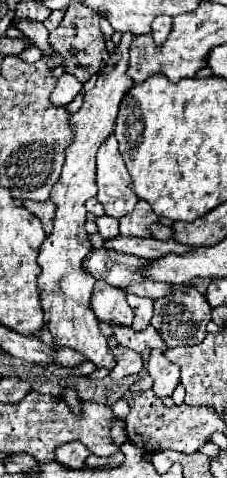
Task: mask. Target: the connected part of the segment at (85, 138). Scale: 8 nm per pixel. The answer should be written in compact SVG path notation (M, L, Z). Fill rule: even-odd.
M121 41L107 67L103 69L101 77L97 79L95 87L91 91L85 91L85 99L83 99L83 105L77 113L71 115L71 131L73 131L73 141L71 145L65 149L65 165L63 165L63 171L61 171L61 177L57 181L57 185L51 189L51 201L57 205L57 215L55 215L55 225L53 225L53 231L47 235L47 239L43 241L41 245L41 251L39 251L39 265L41 265L41 273L37 277L37 287L39 287L39 293L41 293L41 307L43 311L47 313L47 319L49 319L49 331L51 335L57 339L57 347L71 347L79 353L83 353L89 361L93 361L95 365L99 367L115 367L115 357L107 345L107 339L103 337L103 333L99 331L99 319L95 317L95 313L91 311L89 307L89 301L91 301L91 291L93 291L93 285L95 285L95 277L89 275L85 269L83 269L83 259L85 255L91 251L91 241L89 241L89 235L87 231L83 229L85 225L85 201L95 197L97 195L97 185L95 185L95 153L99 149L99 145L113 133L113 127L115 127L115 117L117 117L117 111L119 111L119 103L123 99L123 93L127 93L127 89L133 85L133 81L127 77L127 61L129 61L129 41Z

